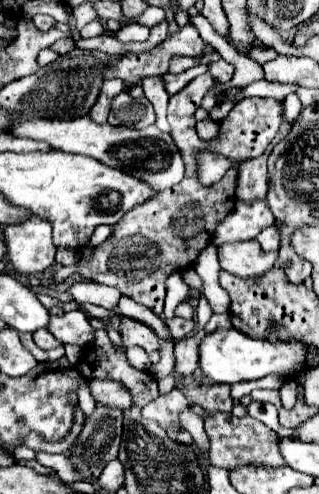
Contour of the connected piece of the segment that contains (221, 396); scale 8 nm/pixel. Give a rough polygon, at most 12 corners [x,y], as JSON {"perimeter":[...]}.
{"perimeter":[[183,376],[185,396],[207,412],[231,412],[229,384],[197,386]]}

